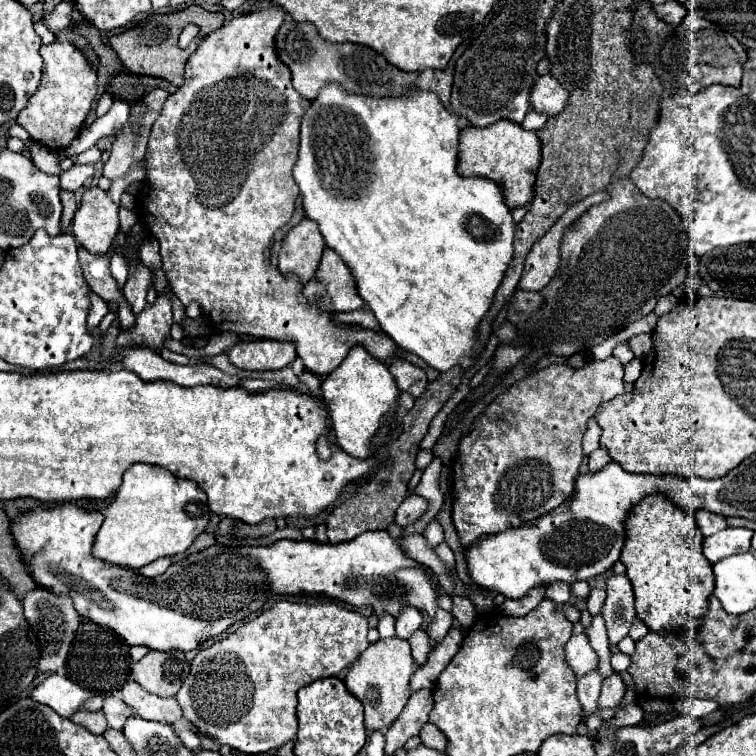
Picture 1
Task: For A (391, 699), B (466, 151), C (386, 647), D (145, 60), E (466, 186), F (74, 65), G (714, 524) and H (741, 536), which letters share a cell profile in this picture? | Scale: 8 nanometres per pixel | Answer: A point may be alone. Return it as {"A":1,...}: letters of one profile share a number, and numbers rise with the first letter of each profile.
{"A":1,"B":2,"C":1,"D":3,"E":4,"F":5,"G":6,"H":7}

